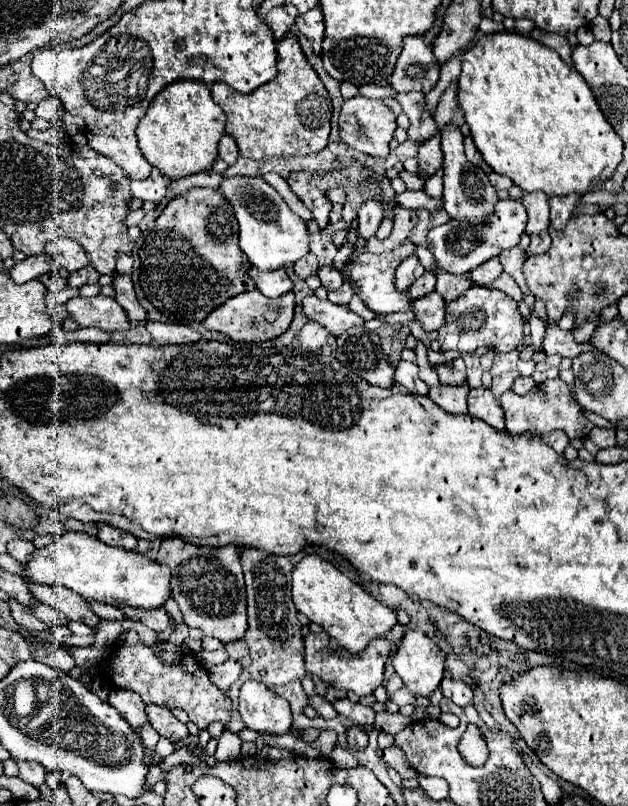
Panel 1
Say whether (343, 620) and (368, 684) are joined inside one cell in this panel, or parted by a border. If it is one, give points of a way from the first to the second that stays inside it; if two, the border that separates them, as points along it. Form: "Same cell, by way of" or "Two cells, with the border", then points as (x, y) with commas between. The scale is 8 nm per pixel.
Two cells, with the border (323, 631), (328, 637), (327, 651), (329, 653), (344, 649), (346, 652), (355, 654), (366, 648), (370, 642), (378, 638), (384, 638)

